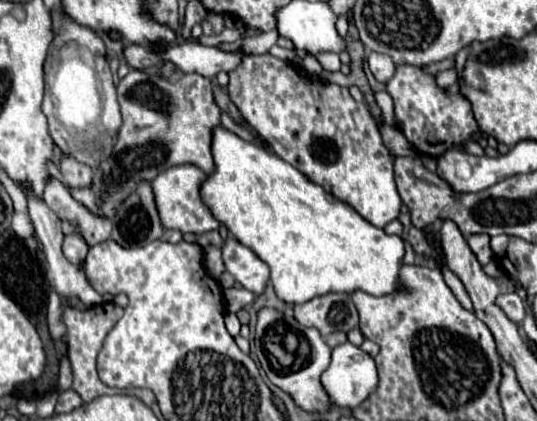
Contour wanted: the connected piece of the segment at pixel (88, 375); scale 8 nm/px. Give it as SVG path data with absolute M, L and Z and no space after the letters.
M98 304L94 308L88 308L88 310L84 310L84 316L82 316L82 310L78 310L78 308L64 310L64 324L66 324L66 332L68 332L68 358L70 358L70 366L72 366L72 374L74 374L72 390L78 392L78 396L84 402L92 402L94 398L104 396L104 394L120 392L120 390L114 390L114 388L108 388L106 384L102 384L96 374L96 352L100 350L100 346L108 334L108 328L102 332L96 328L96 322L100 318L104 318L102 314L106 314L106 318L108 318L108 312L110 312L108 304Z

